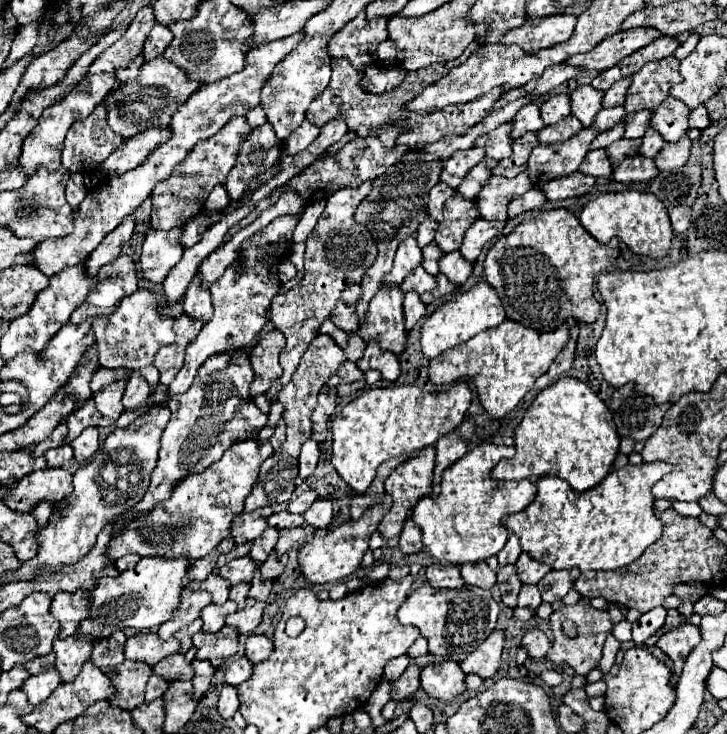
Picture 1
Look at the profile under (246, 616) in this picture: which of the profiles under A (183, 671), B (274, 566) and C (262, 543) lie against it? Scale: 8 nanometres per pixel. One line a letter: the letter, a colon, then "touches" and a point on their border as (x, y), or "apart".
A: apart
B: apart
C: apart

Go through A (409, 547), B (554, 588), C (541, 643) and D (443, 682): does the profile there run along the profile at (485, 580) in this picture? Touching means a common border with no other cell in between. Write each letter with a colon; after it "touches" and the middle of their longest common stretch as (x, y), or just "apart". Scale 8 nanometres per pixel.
A: apart
B: apart
C: apart
D: apart

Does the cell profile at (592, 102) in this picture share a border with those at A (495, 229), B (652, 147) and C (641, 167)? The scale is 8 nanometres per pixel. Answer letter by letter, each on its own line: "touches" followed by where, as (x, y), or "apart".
A: apart
B: apart
C: apart

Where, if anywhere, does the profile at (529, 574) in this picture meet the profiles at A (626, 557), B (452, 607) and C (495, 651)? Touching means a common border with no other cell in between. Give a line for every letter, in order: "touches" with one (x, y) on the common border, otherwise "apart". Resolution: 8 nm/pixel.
A: touches (537, 561)
B: apart
C: apart

